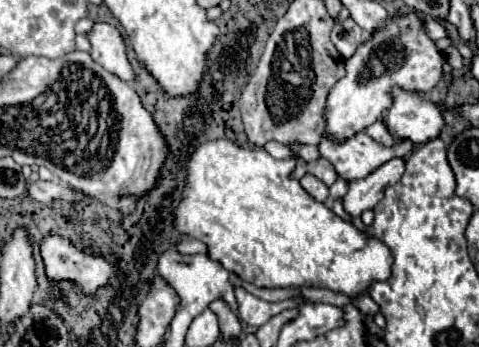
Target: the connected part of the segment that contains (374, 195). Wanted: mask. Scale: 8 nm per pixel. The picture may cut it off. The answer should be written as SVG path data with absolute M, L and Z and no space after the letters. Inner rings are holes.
M391 159L379 169L375 169L365 179L349 183L349 191L343 197L343 209L351 217L361 217L363 211L373 209L381 199L387 185L397 183L405 171L403 159Z

